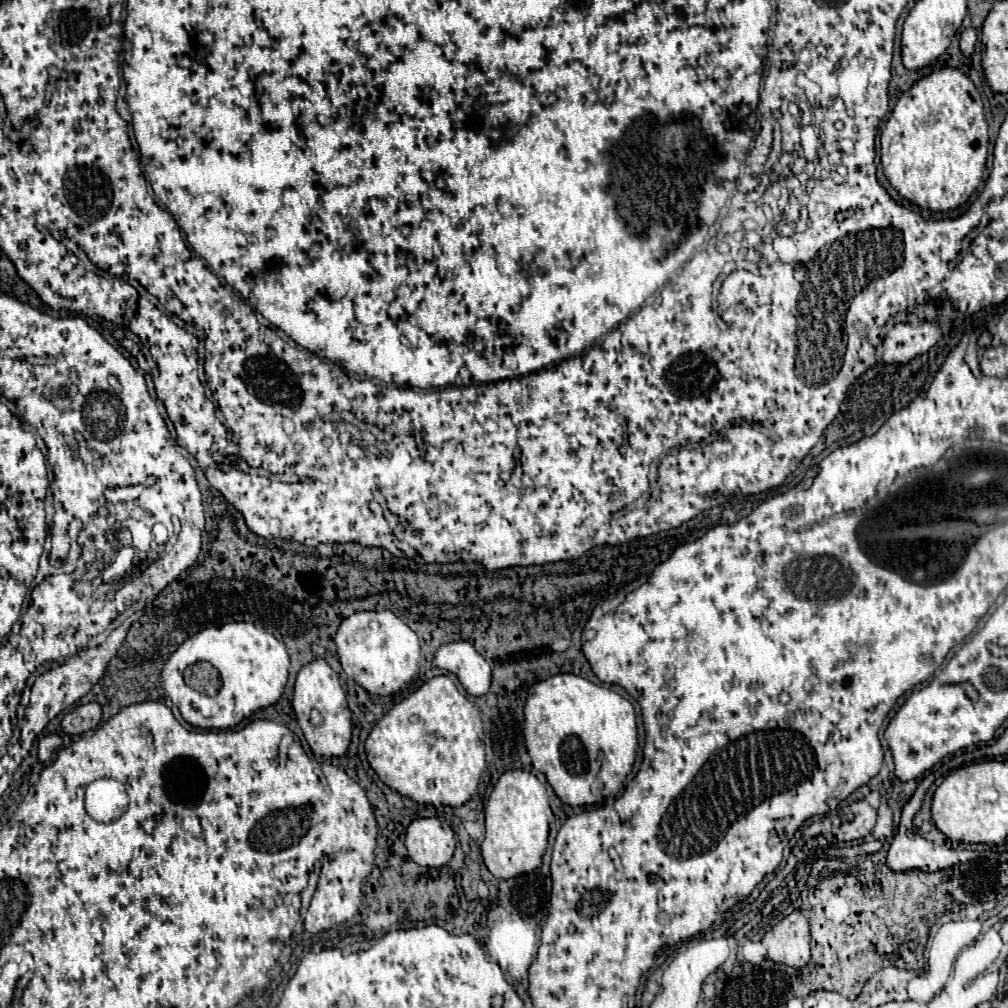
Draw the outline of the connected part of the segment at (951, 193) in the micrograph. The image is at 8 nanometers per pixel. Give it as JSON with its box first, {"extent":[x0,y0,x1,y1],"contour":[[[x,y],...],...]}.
{"extent":[880,67,988,211],"contour":[[[944,67],[922,77],[902,97],[886,121],[880,137],[880,163],[884,177],[900,193],[900,197],[928,211],[950,211],[966,203],[982,181],[988,155],[988,125],[984,105],[974,83],[958,69]]]}

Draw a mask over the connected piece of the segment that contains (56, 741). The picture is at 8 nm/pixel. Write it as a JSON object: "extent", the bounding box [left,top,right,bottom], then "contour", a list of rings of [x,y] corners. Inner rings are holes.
{"extent":[38,735,62,763],"contour":[[[46,735],[38,743],[38,761],[46,763],[52,759],[52,753],[62,745],[62,739],[58,735]]]}

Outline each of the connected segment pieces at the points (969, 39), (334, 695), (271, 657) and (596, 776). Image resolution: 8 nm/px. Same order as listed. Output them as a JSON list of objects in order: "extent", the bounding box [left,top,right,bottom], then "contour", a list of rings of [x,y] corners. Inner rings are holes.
[{"extent":[960,27,976,57],"contour":[[[968,27],[960,35],[960,51],[968,57],[974,53],[974,45],[976,45],[976,31],[972,27]]]},{"extent":[292,659,352,757],"contour":[[[316,659],[300,669],[294,685],[292,707],[298,725],[316,757],[340,757],[348,751],[352,739],[352,713],[340,685],[340,677],[324,659]]]},{"extent":[162,623,290,729],"contour":[[[228,623],[222,627],[206,627],[186,639],[166,661],[162,669],[162,687],[178,707],[182,719],[200,729],[228,729],[248,719],[254,711],[274,705],[288,683],[290,657],[286,645],[252,623]]]},{"extent":[524,673,638,805],"contour":[[[558,673],[530,687],[524,717],[532,765],[546,775],[562,803],[594,805],[620,791],[638,747],[636,713],[626,697],[578,675]]]}]

